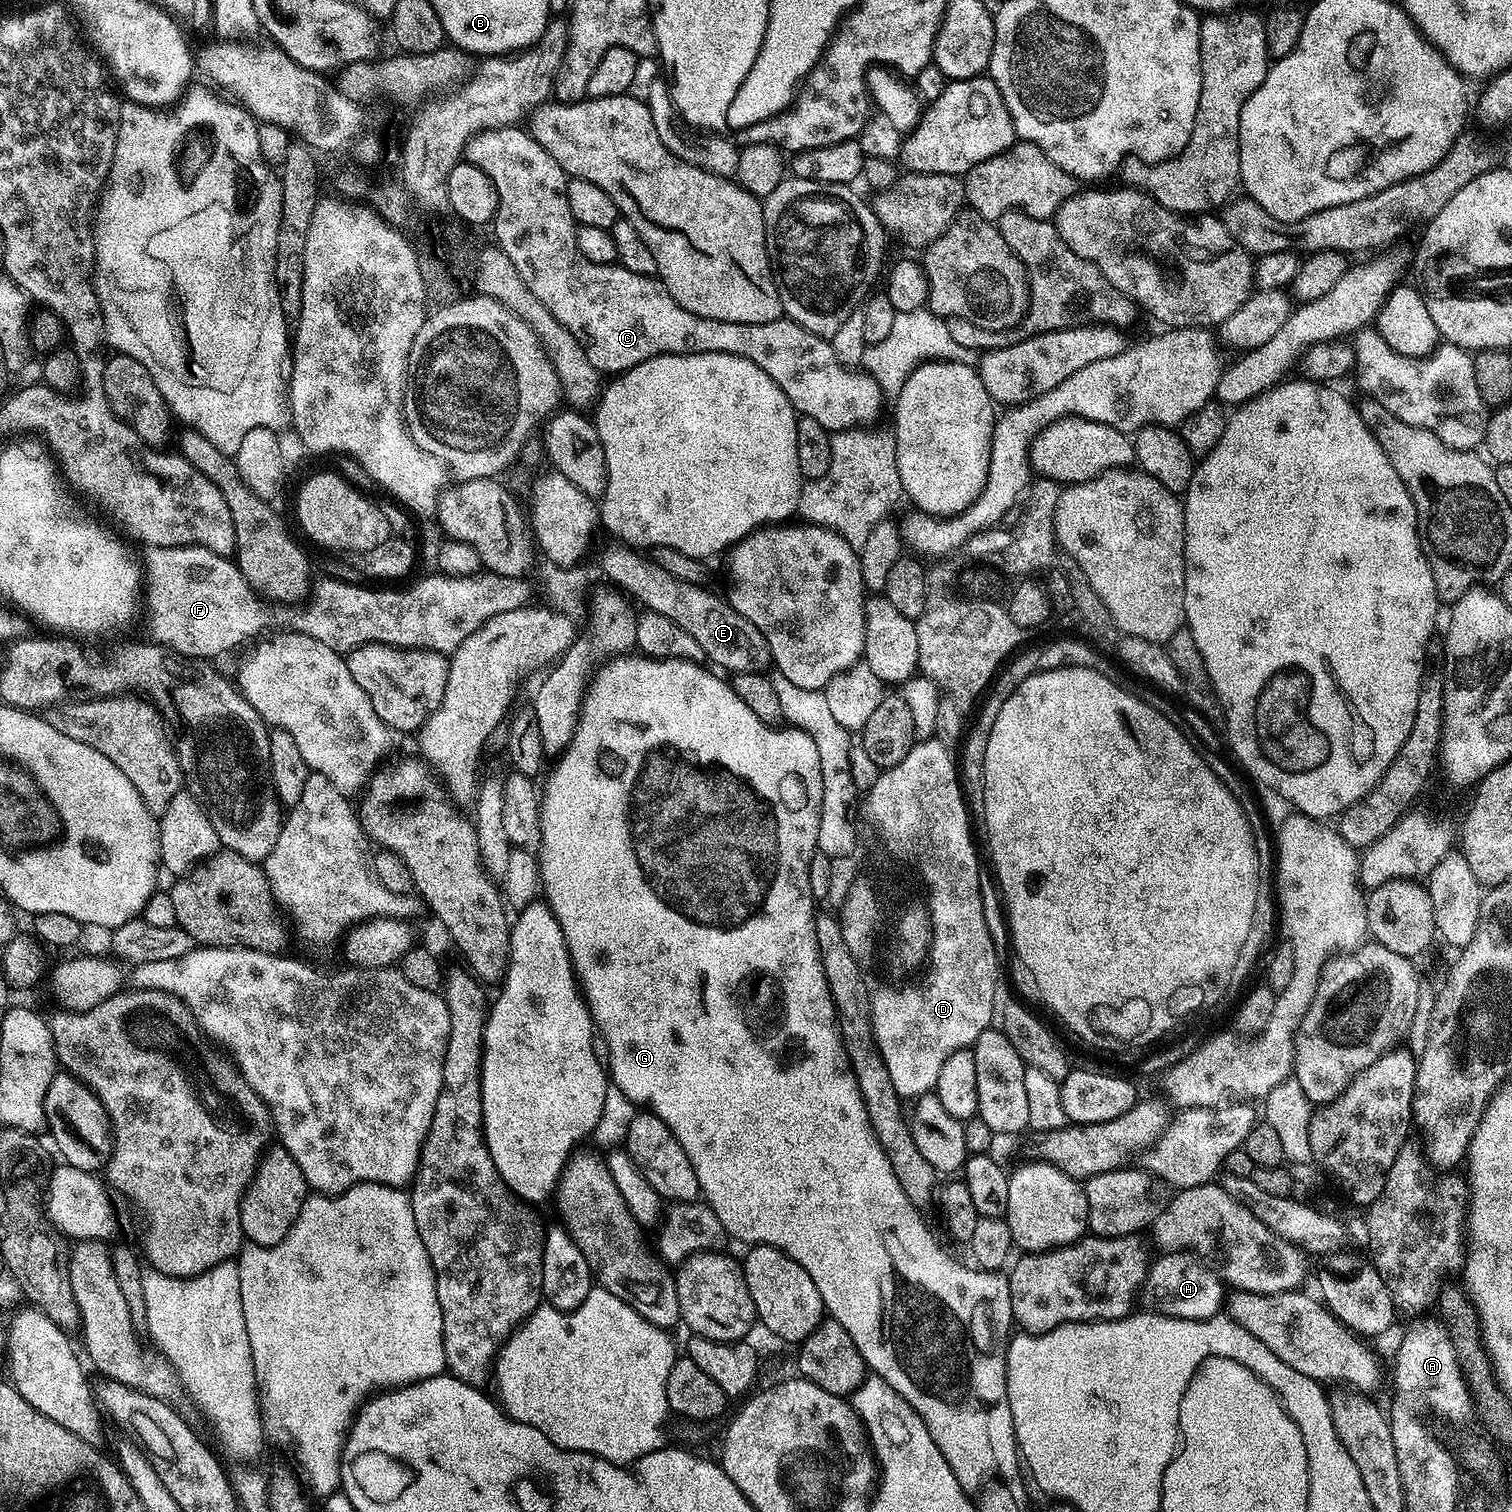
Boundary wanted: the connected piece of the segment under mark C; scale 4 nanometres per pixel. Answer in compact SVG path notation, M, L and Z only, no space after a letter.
M520 126L507 128L485 128L468 140L464 148L463 159L467 163L478 166L490 182L494 182L494 190L498 190L498 210L494 221L496 228L495 243L514 262L518 274L522 274L522 282L534 290L534 294L578 338L582 350L586 350L586 358L590 358L590 366L594 366L601 374L619 374L629 372L634 366L646 362L655 356L685 356L686 354L734 354L754 362L786 394L800 416L814 418L829 434L851 432L872 426L880 416L880 407L886 400L886 394L874 382L874 378L863 370L843 364L834 354L831 343L825 337L806 330L798 322L781 318L774 322L761 324L743 324L742 322L718 322L710 318L702 318L698 314L690 314L666 290L666 286L656 276L630 274L630 270L621 268L619 263L599 264L590 262L590 258L578 250L576 237L577 222L570 214L570 202L563 191L552 192L548 196L548 176L564 176L562 166L546 154L546 150L532 137L531 131Z

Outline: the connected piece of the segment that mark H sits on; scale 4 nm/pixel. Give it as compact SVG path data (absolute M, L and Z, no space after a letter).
M1168 1250L1151 1263L1148 1271L1148 1282L1146 1285L1146 1296L1152 1299L1151 1307L1162 1316L1173 1316L1183 1320L1209 1320L1211 1316L1217 1315L1225 1307L1226 1292L1224 1296L1225 1281L1221 1273L1216 1272L1208 1264L1203 1264L1201 1257L1192 1250Z

